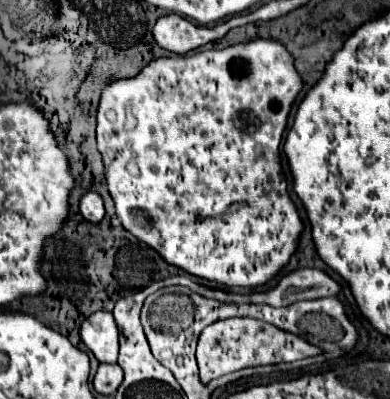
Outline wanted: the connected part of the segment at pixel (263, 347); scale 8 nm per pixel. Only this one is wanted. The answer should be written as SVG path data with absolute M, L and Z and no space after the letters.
M226 319L226 321L216 321L202 331L196 349L196 361L198 361L202 383L210 383L213 379L246 367L292 363L320 353L322 349L316 347L314 343L300 339L294 333L284 333L268 323L252 321L252 319Z

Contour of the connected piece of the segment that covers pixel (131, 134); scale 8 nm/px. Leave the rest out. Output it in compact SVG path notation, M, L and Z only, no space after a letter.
M252 39L248 43L230 45L224 49L210 49L200 51L190 57L156 57L148 65L142 67L142 71L136 77L130 79L116 79L102 91L102 99L98 103L96 113L96 141L98 151L104 161L104 175L106 185L110 191L110 197L114 199L116 217L120 225L132 233L138 241L152 247L168 265L174 265L194 277L212 281L226 289L250 289L260 287L272 281L290 261L294 251L298 249L298 239L304 229L304 223L298 215L296 205L292 203L288 191L288 183L282 175L282 163L280 163L280 141L282 133L288 123L290 109L302 91L302 77L294 69L294 57L286 51L286 47L280 41L274 39Z

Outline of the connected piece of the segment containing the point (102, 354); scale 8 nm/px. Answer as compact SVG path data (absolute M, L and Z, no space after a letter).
M96 311L80 325L84 345L94 353L100 363L116 363L118 357L118 327L112 313Z

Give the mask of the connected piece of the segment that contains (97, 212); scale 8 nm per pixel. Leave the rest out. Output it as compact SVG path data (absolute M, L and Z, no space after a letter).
M84 193L80 203L78 203L78 211L82 213L82 217L90 223L98 223L104 217L104 203L102 197L98 193Z

